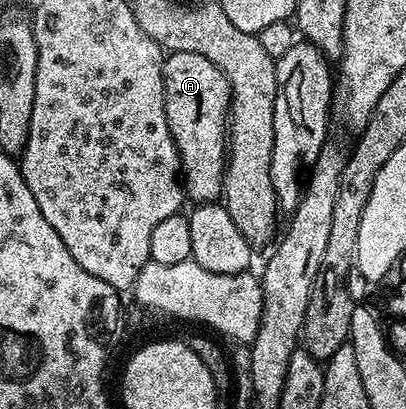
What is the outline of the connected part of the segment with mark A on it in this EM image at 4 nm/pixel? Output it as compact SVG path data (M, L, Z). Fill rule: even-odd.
M171 51L162 62L164 110L168 130L182 160L182 183L195 205L209 204L222 195L222 180L228 163L230 83L204 54Z

